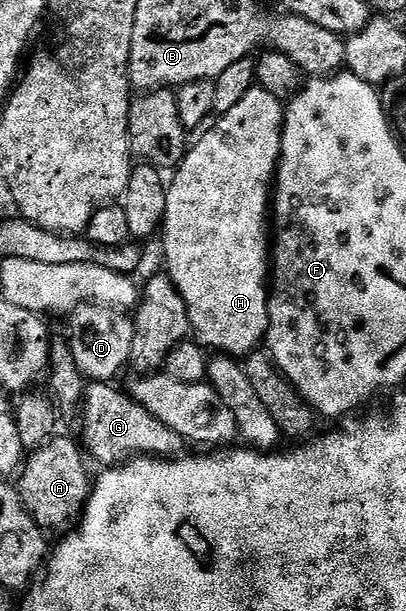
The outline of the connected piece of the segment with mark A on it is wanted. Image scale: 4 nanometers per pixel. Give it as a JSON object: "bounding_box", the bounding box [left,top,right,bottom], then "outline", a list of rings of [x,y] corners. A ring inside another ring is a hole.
{"bounding_box":[17,436,93,530],"outline":[[[55,436],[26,459],[17,487],[23,504],[40,527],[47,530],[57,528],[67,523],[71,516],[80,515],[86,507],[93,482],[82,455],[82,447],[76,439],[73,441],[69,436]]]}

